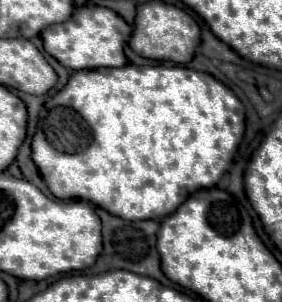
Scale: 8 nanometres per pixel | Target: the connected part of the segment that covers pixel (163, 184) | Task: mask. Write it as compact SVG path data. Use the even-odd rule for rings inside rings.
M128 63L125 67L113 69L113 67L101 67L101 69L89 69L89 71L75 71L69 77L69 83L49 101L51 107L51 121L49 121L49 135L47 137L33 137L31 149L33 149L33 161L39 167L49 191L57 197L57 199L85 199L91 201L93 205L109 211L111 215L117 215L121 219L127 221L137 221L146 219L161 219L167 217L169 213L173 213L173 209L177 209L177 205L181 205L181 201L187 199L189 193L197 191L197 189L207 189L219 183L219 179L229 171L235 151L243 139L245 133L245 109L243 103L235 97L235 93L225 87L223 83L219 83L213 75L203 73L203 71L195 71L189 67L165 67L164 64L145 65L145 67L137 67L137 65Z

